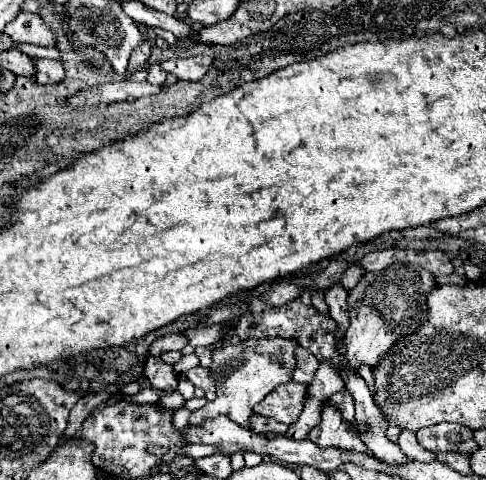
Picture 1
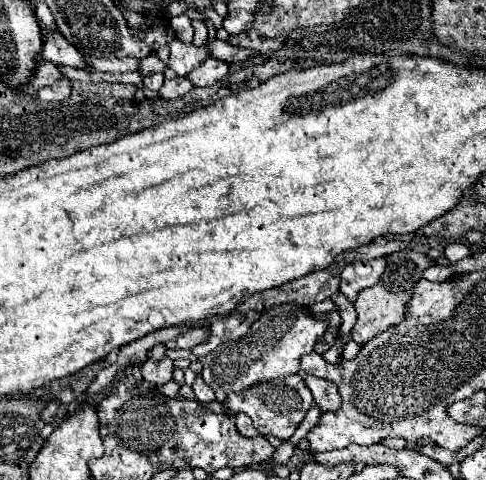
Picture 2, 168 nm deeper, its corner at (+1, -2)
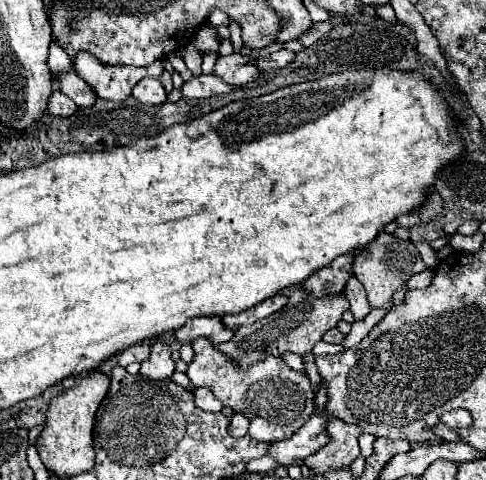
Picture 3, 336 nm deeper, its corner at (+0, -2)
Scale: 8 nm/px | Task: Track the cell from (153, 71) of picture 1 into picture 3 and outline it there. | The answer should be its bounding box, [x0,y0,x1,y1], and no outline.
[132,77,166,105]

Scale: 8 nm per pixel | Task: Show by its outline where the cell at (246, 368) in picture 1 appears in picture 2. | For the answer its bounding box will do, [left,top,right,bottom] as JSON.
[199,303,329,403]

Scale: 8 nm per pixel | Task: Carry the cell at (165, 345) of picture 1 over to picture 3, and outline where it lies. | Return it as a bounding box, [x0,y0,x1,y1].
[174,317,234,345]

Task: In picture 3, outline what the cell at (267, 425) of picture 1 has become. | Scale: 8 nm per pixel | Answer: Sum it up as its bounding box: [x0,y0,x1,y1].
[228,413,250,437]

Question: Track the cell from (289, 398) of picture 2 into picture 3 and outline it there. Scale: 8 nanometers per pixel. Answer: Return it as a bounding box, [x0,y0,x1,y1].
[186,337,314,443]

